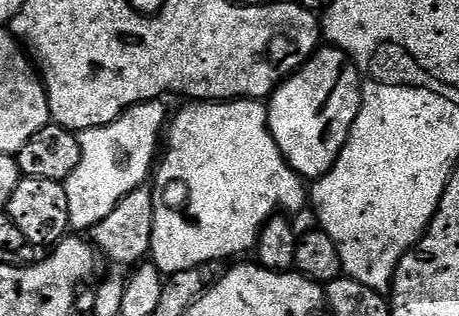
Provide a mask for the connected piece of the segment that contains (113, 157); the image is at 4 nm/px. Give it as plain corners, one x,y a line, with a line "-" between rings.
155,99
141,101
140,104
125,109
112,123
101,125
95,129
81,130
78,139
82,152
80,167
76,167
76,171
72,171
72,175
68,175
68,179
64,182
68,191
68,219
71,230
93,230
95,225
112,214
113,209
126,195
151,180
149,178
150,168
154,165
154,156
158,153
158,140
162,137
162,128
165,127
166,120
168,120
166,107
162,105
161,100

